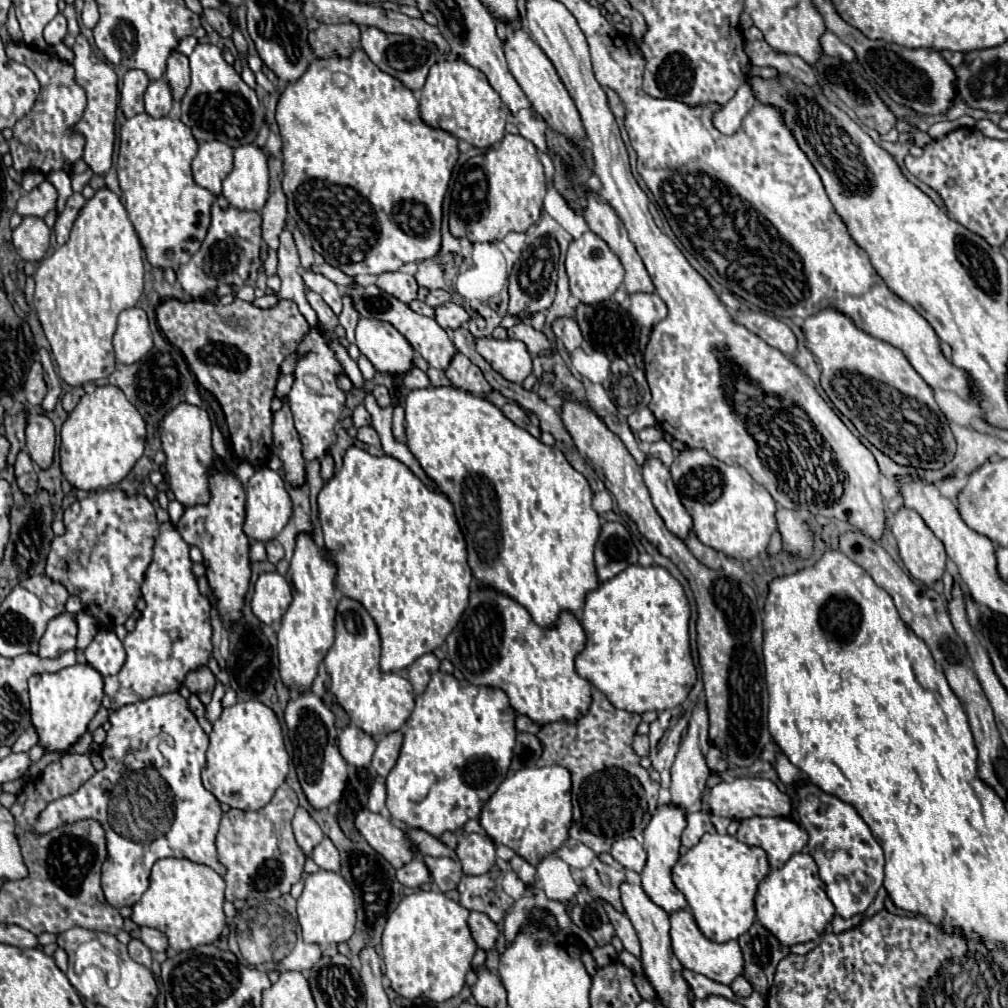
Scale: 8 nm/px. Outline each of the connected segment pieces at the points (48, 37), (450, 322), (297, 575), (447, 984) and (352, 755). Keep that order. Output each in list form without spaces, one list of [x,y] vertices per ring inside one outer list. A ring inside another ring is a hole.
[[[57,14],[47,26],[45,26],[45,42],[49,46],[55,46],[63,40],[63,36],[67,34],[67,22],[63,14]]]
[[[447,302],[443,306],[437,306],[435,308],[435,320],[441,328],[459,328],[463,326],[467,320],[469,320],[469,314],[465,312],[465,308],[461,308],[459,304],[455,302]]]
[[[301,532],[297,536],[295,552],[289,562],[289,572],[287,580],[293,590],[293,602],[283,614],[281,620],[281,630],[277,632],[279,640],[279,674],[281,680],[293,688],[297,686],[299,692],[311,688],[315,676],[317,676],[317,666],[325,658],[327,650],[333,644],[333,632],[335,632],[335,576],[337,576],[337,566],[329,558],[325,548],[319,548],[313,540],[311,534]]]
[[[419,890],[399,902],[387,918],[379,948],[385,962],[385,976],[399,996],[423,996],[433,1002],[445,1002],[461,992],[477,950],[467,918],[469,910],[443,892]]]
[[[349,724],[341,734],[339,734],[339,750],[341,756],[353,764],[353,766],[369,766],[371,764],[371,756],[373,756],[373,748],[375,748],[375,740],[365,734],[361,728]]]

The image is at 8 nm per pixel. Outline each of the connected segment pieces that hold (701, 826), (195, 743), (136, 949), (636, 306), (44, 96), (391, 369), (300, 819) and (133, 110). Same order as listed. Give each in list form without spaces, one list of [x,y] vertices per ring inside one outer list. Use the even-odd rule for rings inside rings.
[[[693,812],[693,814],[687,814],[687,826],[683,830],[683,846],[685,848],[691,848],[699,842],[699,838],[705,834],[705,832],[715,832],[711,820],[709,820],[709,812]]]
[[[179,692],[153,696],[111,712],[109,722],[111,728],[101,744],[105,768],[95,772],[75,794],[49,802],[33,826],[35,834],[43,836],[59,826],[79,820],[97,820],[103,826],[107,840],[107,860],[101,866],[101,888],[107,902],[115,908],[133,906],[143,896],[149,888],[151,866],[159,858],[189,858],[225,876],[225,866],[219,862],[215,850],[215,836],[223,812],[219,800],[201,784],[201,768],[205,766],[209,736],[189,710],[187,700]],[[163,732],[175,738],[173,748],[165,744],[159,746],[161,754],[169,762],[167,768],[147,768],[143,762],[137,762],[133,754],[127,754],[127,750],[143,748],[149,738]],[[119,760],[123,760],[125,770],[115,770]],[[101,778],[119,780],[107,780],[105,786],[111,788],[105,788],[103,792],[99,786]]]
[[[131,938],[131,942],[127,944],[127,950],[129,950],[129,956],[131,956],[135,962],[151,968],[151,950],[145,948],[145,944],[143,944],[141,940]]]
[[[645,292],[631,294],[629,314],[635,318],[635,322],[639,326],[653,328],[653,324],[657,324],[665,318],[665,312],[667,312],[665,302],[655,292],[653,294],[645,294]]]
[[[9,42],[5,50],[9,58],[25,64],[41,84],[41,92],[35,100],[35,106],[13,126],[13,138],[11,138],[13,168],[17,172],[41,170],[43,174],[49,174],[55,170],[69,172],[73,162],[81,158],[81,152],[85,146],[83,136],[75,132],[75,124],[81,120],[87,106],[85,90],[75,82],[73,66],[69,62],[59,60],[55,54],[39,52],[35,48],[29,48],[23,42]]]
[[[359,318],[357,328],[355,328],[355,344],[361,350],[361,354],[365,354],[371,360],[375,370],[379,370],[383,374],[403,376],[413,366],[413,354],[415,352],[413,352],[411,344],[389,322],[383,322],[383,320],[377,320],[377,318]]]
[[[297,808],[295,818],[293,818],[293,832],[297,838],[297,844],[303,848],[303,852],[309,856],[313,850],[313,844],[317,844],[317,840],[321,840],[323,832],[319,828],[319,824],[311,818],[311,814],[305,808]]]
[[[129,70],[123,78],[119,106],[127,118],[143,112],[143,94],[149,86],[149,78],[143,70]]]

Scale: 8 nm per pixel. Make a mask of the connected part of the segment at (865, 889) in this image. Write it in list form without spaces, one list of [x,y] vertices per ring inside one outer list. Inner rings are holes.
[[[811,782],[795,792],[795,802],[801,826],[809,834],[809,854],[819,866],[821,880],[827,886],[827,896],[831,898],[837,914],[851,918],[853,914],[865,912],[885,878],[883,848],[871,834],[869,826],[861,820],[853,806],[821,792],[817,786],[811,786]]]

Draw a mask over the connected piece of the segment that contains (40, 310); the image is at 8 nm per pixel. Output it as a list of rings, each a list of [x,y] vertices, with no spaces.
[[[101,188],[79,210],[69,240],[35,270],[33,306],[51,344],[59,376],[69,386],[107,378],[115,370],[111,340],[117,316],[125,308],[133,308],[141,292],[143,248],[119,196]]]

